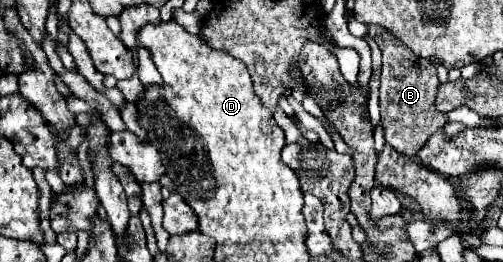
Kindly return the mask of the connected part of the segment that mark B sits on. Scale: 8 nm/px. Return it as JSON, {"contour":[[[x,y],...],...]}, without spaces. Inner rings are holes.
{"contour":[[[374,25],[368,27],[370,37],[382,51],[382,73],[380,73],[380,115],[382,115],[382,129],[384,139],[390,147],[406,157],[416,157],[416,153],[426,145],[432,133],[442,129],[448,119],[444,113],[436,109],[435,99],[438,91],[438,73],[428,61],[418,61],[402,41],[384,33],[382,27]],[[425,65],[426,69],[421,68]]]}

